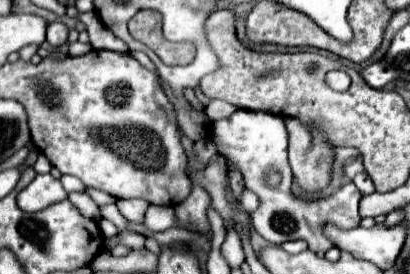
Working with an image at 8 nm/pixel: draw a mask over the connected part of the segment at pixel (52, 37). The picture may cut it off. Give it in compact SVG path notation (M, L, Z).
M52 22L52 24L48 24L46 42L48 42L52 48L64 46L66 40L68 40L68 28L66 28L66 24L62 24L62 22Z

